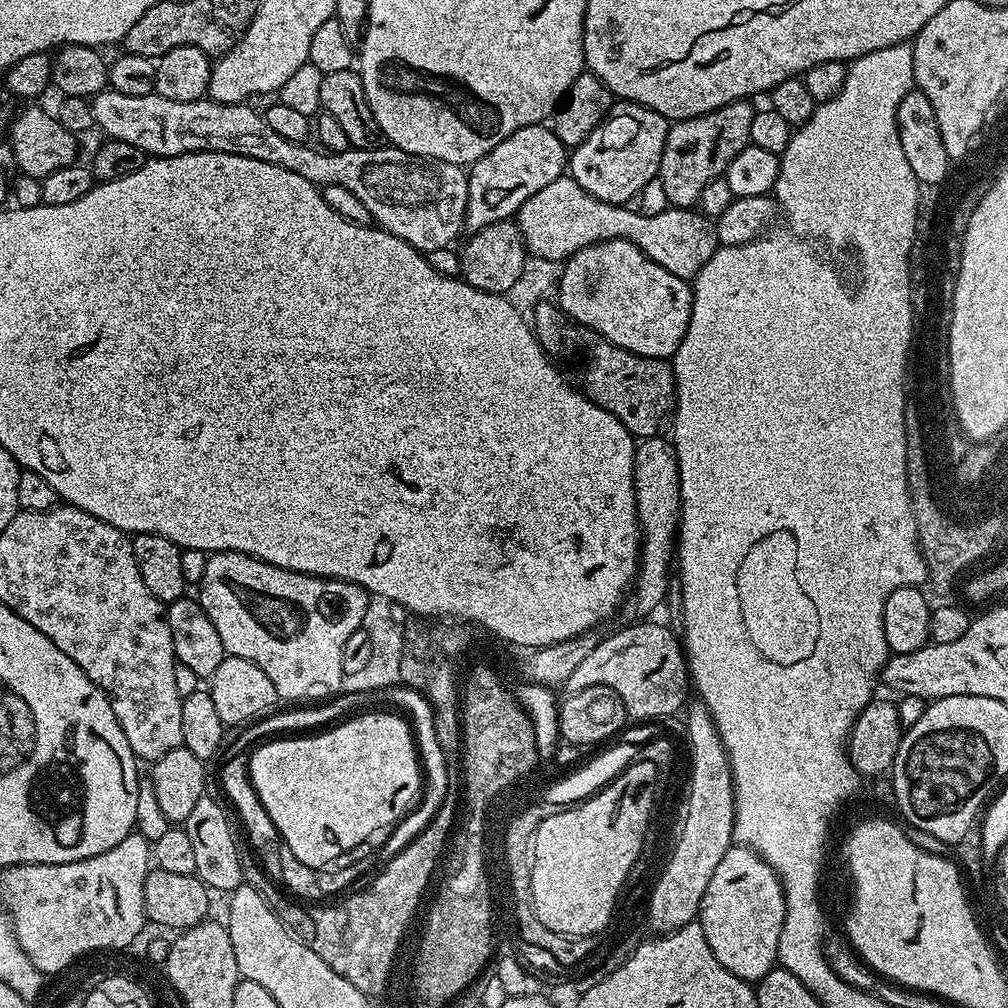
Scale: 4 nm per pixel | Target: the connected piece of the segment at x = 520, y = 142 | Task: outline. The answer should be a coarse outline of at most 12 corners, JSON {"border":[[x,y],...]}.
{"border":[[547,123],[467,169],[469,233],[515,217],[566,172]]}

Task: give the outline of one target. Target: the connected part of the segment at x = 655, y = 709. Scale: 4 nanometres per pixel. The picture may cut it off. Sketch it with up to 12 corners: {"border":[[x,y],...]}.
{"border":[[663,624],[596,643],[567,691],[606,686],[633,721],[672,716],[690,673]]}

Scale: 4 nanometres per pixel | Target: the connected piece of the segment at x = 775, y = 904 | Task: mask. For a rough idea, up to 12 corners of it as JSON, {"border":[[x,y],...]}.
{"border":[[751,848],[718,862],[700,903],[730,974],[778,964],[784,889]]}

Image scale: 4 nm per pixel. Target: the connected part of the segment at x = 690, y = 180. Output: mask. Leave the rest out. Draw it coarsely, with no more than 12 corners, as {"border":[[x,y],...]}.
{"border":[[736,100],[669,127],[657,173],[691,209],[750,142]]}

